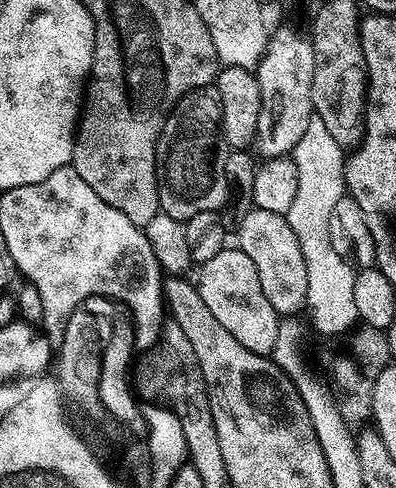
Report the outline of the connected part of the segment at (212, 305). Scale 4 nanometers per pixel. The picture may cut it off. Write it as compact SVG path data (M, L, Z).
M222 248L221 252L216 253L211 259L200 262L198 269L201 270L197 273L197 279L195 278L196 289L207 310L215 315L220 326L229 331L249 353L272 354L273 344L277 338L278 314L264 303L256 305L245 294L245 289L241 286L241 273L237 270L238 254L230 249Z

